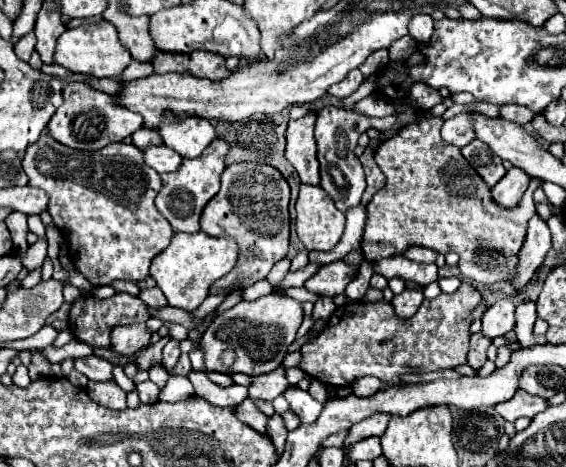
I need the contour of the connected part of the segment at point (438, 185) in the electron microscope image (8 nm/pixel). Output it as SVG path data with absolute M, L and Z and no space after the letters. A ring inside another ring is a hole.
M441 118L417 120L379 144L375 160L387 182L367 204L367 224L361 240L363 256L375 262L403 254L411 246L425 246L441 254L457 252L461 274L479 284L513 284L527 222L535 212L533 190L541 182L533 178L517 206L497 206L489 186L481 182L461 150L441 140L441 126Z

